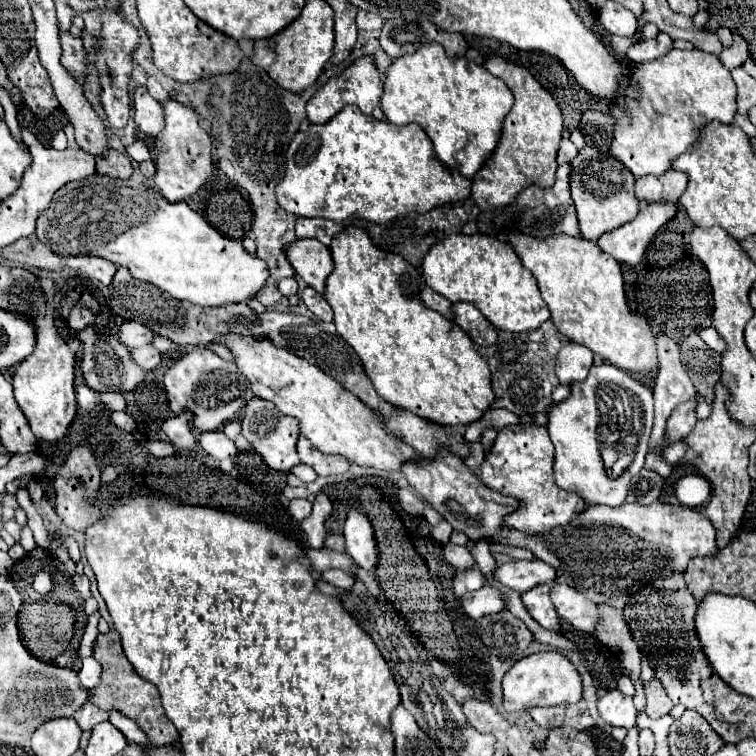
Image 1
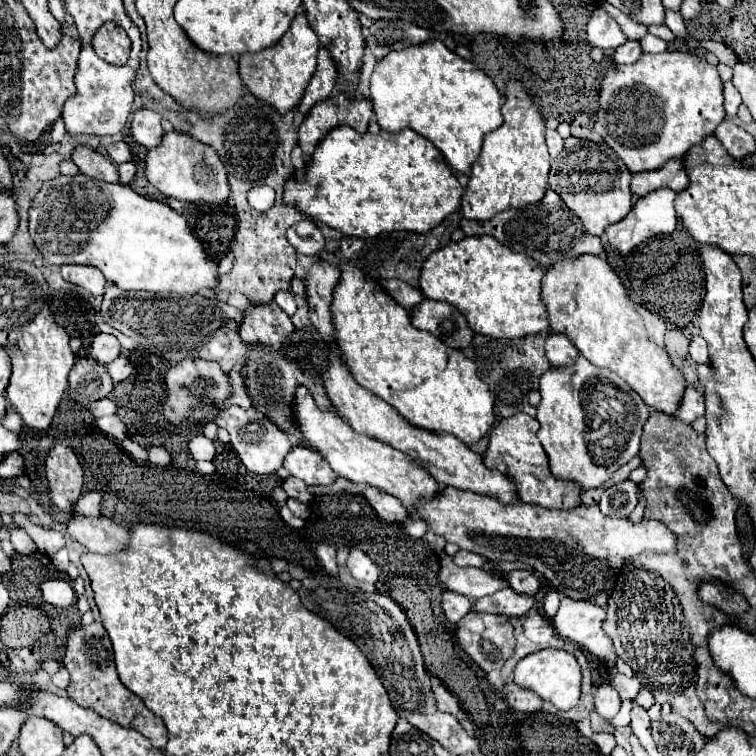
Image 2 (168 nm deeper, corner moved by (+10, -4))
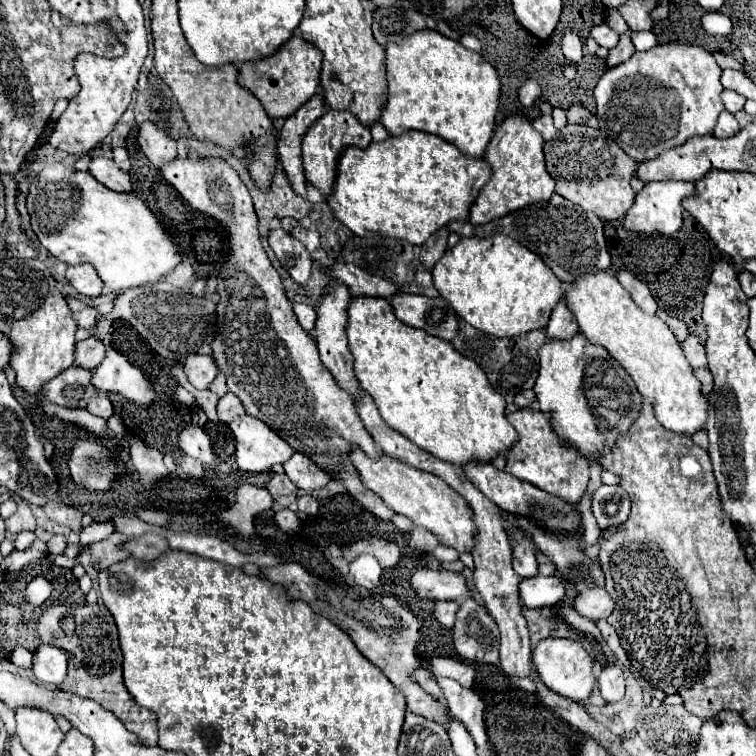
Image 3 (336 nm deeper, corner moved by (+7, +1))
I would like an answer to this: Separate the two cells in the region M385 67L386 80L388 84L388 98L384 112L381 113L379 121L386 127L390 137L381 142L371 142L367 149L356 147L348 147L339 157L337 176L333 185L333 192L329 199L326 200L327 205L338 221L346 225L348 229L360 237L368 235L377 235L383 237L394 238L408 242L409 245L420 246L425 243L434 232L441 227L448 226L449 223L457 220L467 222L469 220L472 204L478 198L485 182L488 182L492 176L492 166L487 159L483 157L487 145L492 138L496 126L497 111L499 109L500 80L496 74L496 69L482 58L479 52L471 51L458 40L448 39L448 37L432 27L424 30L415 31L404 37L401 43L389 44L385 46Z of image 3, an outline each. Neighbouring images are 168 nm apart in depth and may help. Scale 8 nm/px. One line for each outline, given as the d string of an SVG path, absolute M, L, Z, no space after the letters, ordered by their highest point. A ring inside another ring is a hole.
M430 26L404 37L401 43L385 46L385 52L388 98L379 121L390 136L399 136L409 130L424 131L453 143L467 155L482 158L497 123L500 80L496 69L481 53L467 49L458 40L448 39Z
M409 130L379 143L371 142L367 149L348 147L344 150L339 157L332 195L326 202L336 219L355 235L389 237L420 246L441 227L457 220L467 222L472 204L491 176L492 166L485 157L467 155L438 135Z

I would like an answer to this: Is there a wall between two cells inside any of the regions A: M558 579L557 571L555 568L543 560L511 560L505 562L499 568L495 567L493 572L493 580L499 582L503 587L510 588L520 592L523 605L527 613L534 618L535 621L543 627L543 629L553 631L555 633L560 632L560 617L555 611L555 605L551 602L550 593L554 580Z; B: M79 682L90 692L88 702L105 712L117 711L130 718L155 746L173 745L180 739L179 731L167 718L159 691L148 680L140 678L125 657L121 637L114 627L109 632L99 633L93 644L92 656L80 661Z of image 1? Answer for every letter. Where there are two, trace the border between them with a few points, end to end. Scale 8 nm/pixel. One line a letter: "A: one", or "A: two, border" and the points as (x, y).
A: two, border (552, 584), (550, 582), (538, 583), (520, 593)
B: two, border (91, 657), (100, 665), (101, 672), (98, 683), (88, 689)

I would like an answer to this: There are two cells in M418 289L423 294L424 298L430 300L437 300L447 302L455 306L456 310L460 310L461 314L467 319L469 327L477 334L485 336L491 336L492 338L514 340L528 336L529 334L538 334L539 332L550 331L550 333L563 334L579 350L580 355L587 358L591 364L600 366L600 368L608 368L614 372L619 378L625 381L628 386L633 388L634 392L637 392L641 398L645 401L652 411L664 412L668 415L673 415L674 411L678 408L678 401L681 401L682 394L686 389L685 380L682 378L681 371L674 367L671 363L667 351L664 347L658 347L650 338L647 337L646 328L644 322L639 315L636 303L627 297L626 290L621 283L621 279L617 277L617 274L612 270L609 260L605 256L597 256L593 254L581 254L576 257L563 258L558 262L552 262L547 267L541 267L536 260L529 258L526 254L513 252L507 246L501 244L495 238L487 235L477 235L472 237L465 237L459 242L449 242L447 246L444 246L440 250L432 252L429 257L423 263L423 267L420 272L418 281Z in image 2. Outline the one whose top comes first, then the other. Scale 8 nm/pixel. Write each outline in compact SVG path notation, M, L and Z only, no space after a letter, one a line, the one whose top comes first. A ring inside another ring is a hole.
M487 235L465 237L459 242L449 242L440 250L432 252L423 263L418 289L424 298L447 302L460 310L469 327L477 334L492 338L514 340L550 331L546 308L540 298L544 267L526 254L513 252L495 238Z
M581 254L563 258L544 267L541 281L541 301L546 308L550 333L563 334L579 350L580 355L591 364L608 368L633 388L652 411L673 415L686 389L681 371L671 363L664 347L658 347L647 337L644 322L639 315L636 303L627 297L621 279L612 270L605 256Z

